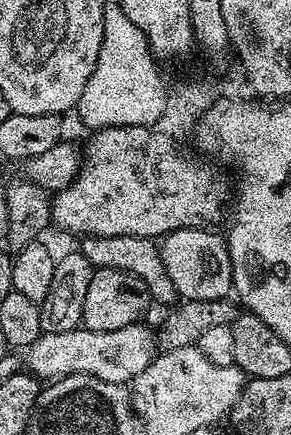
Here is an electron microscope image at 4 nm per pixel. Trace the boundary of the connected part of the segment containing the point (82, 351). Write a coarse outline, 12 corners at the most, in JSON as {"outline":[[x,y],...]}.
{"outline":[[145,324],[42,333],[27,370],[129,384],[158,350]]}

